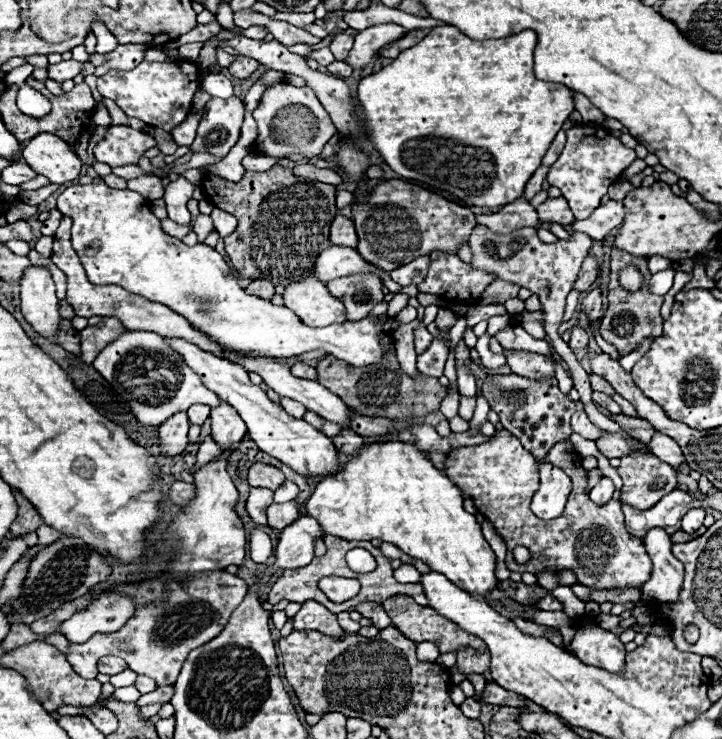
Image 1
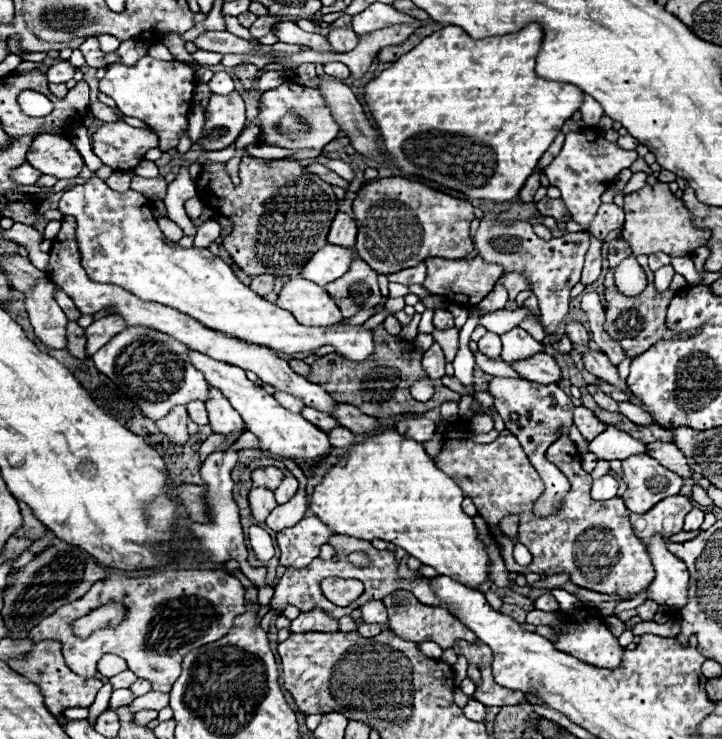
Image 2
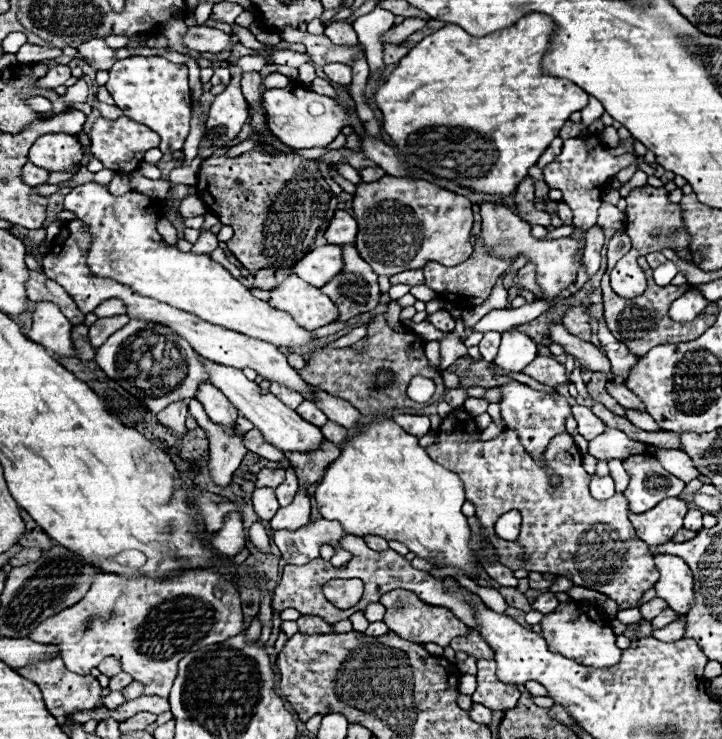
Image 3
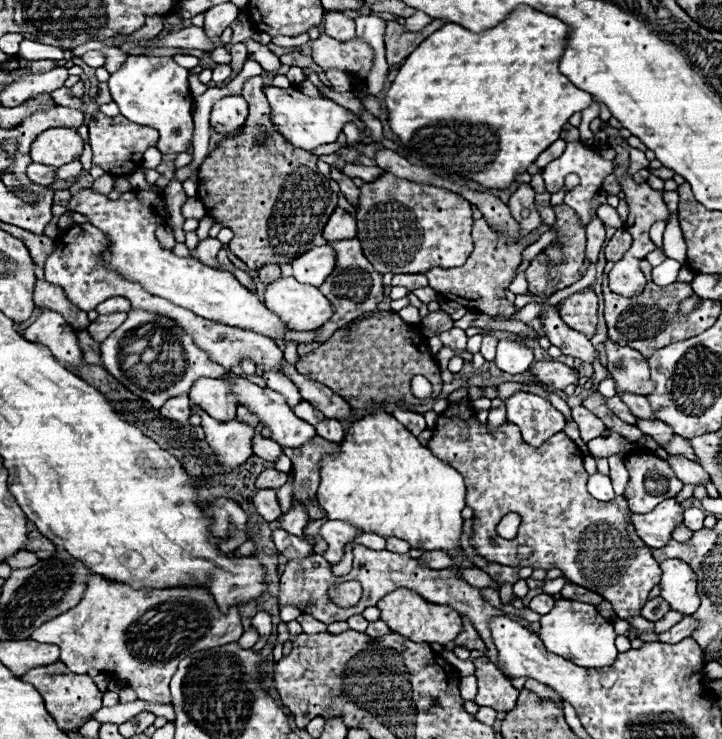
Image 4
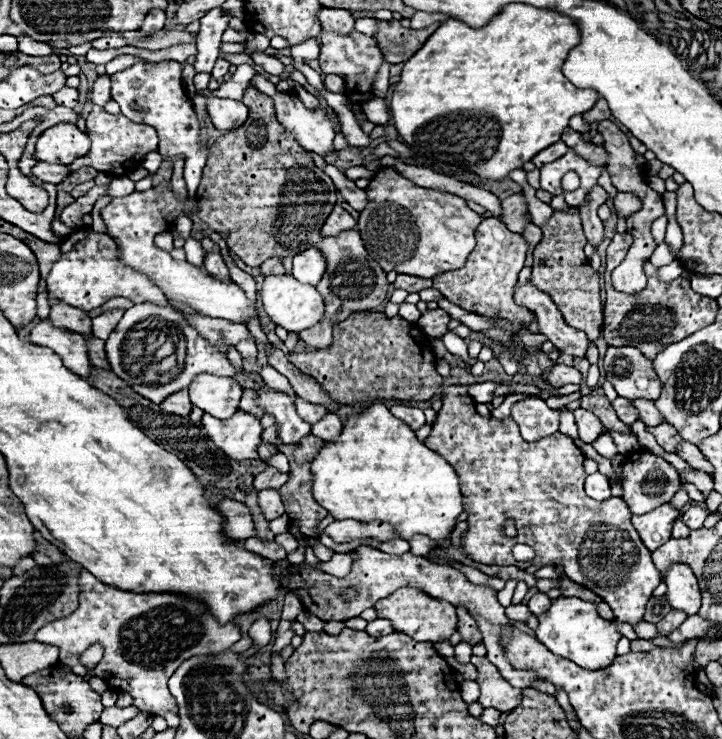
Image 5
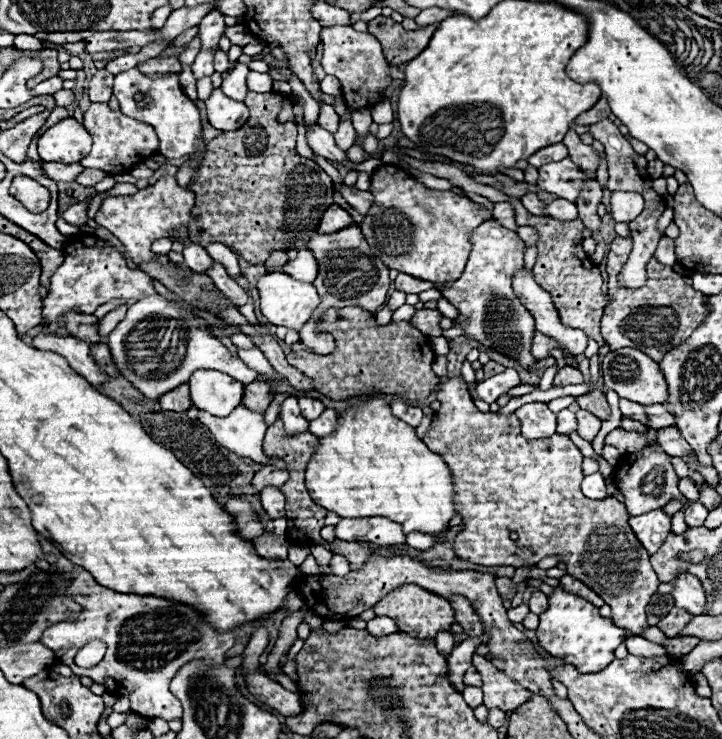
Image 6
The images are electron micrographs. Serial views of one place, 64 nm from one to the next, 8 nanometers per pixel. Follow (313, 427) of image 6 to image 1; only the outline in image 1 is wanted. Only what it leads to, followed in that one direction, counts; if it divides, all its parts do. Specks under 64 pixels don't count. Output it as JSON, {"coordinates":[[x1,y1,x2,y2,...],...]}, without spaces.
{"coordinates":[[340,430,340,434,338,434,332,442,334,442,334,446,336,446,340,452,344,452,344,454,354,454,354,452,358,452,358,450,362,448,364,438,358,436,358,434,352,432,352,430]]}

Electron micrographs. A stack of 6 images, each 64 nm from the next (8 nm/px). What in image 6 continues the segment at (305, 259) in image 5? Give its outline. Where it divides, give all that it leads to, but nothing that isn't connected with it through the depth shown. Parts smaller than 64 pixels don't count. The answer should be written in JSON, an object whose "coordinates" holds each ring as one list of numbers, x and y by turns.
{"coordinates":[[300,250,298,256,294,260,290,260,288,264,284,264,280,272,286,272,302,282,314,282,316,274,318,274,318,264,310,250]]}

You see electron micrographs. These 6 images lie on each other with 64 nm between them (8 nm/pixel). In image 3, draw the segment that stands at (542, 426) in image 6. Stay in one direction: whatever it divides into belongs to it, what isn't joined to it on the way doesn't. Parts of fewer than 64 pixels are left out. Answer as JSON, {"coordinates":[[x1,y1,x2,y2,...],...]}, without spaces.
{"coordinates":[[516,380,502,384,502,400,500,400,500,412,502,420,508,428,516,430,520,436,522,446,532,454,534,458,542,456,546,444,560,432,566,430,566,418,570,416,570,404,564,396,558,396,558,400,552,400,548,394,532,390]]}

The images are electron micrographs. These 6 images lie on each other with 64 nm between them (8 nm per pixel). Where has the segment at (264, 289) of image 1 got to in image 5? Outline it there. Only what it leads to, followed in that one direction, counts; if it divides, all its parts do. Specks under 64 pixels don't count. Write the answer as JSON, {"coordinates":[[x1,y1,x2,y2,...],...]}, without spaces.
{"coordinates":[[272,258,272,260,266,260,262,266,262,274,264,276,272,276,272,274,284,274,286,270,284,270,284,266,282,266,282,260,278,260,278,258]]}

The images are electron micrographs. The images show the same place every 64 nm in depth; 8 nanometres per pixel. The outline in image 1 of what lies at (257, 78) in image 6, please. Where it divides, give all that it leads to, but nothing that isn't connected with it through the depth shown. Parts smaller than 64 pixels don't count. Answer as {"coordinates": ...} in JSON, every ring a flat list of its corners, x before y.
{"coordinates":[[278,82,262,94,262,100,254,110,254,120,258,124,258,138,254,142,254,150,278,160,296,152,302,152,306,158,314,158,336,134,336,128,328,112,318,102,314,90,308,86,298,88,286,82]]}

